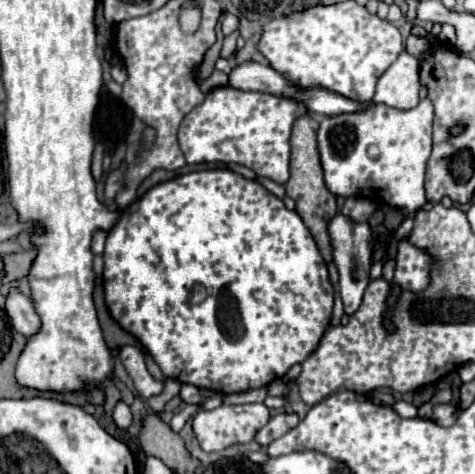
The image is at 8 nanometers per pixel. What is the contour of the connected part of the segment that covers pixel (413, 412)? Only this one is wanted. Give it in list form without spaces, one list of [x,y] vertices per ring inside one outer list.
[[[399,400],[393,406],[393,409],[403,418],[412,418],[417,416],[417,408],[406,401]]]

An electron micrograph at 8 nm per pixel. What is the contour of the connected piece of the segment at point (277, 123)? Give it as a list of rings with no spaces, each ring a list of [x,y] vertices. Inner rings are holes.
[[[230,86],[214,88],[206,94],[206,100],[182,120],[178,144],[188,164],[236,162],[252,168],[258,176],[284,184],[290,176],[290,130],[294,120],[306,112],[306,106],[290,98],[244,92]]]

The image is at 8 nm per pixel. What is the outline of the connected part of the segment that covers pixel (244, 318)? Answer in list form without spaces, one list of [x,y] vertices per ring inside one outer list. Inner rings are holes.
[[[200,170],[184,176],[176,176],[150,188],[138,204],[138,210],[130,214],[130,208],[122,212],[116,226],[110,230],[104,248],[104,294],[106,306],[112,318],[152,354],[154,362],[160,366],[162,374],[178,382],[194,384],[220,394],[246,392],[252,388],[262,388],[272,380],[280,380],[290,366],[304,362],[318,346],[326,326],[330,326],[330,314],[334,304],[334,288],[328,280],[326,264],[318,252],[318,246],[308,232],[306,224],[296,212],[286,210],[284,202],[256,180],[246,180],[232,170]]]

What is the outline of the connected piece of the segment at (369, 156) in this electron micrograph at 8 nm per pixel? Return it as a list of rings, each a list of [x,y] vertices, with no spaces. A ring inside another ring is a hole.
[[[428,98],[420,100],[420,104],[412,110],[390,110],[388,106],[370,104],[366,106],[366,114],[340,114],[338,118],[324,118],[318,128],[318,150],[326,188],[342,198],[362,196],[404,208],[408,212],[420,210],[426,204],[424,170],[432,150],[432,118],[434,108]]]

